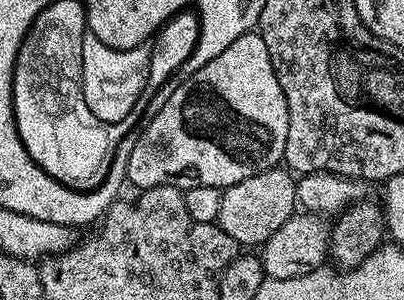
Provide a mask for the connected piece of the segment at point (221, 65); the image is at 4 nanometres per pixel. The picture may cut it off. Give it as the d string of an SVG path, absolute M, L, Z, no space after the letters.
M252 32L245 36L237 36L225 52L218 56L213 56L209 64L201 64L197 72L189 76L189 80L178 83L174 87L168 98L164 97L161 101L161 112L151 114L148 117L147 127L143 131L138 131L133 152L129 152L129 164L127 165L126 181L135 185L139 190L148 190L154 186L178 186L180 190L185 191L189 188L198 186L218 186L226 188L237 184L241 180L249 180L249 176L257 176L266 170L276 169L283 162L283 153L285 152L285 136L289 136L289 108L287 107L287 97L281 88L281 80L277 80L277 72L273 68L273 60L269 56L269 48L265 48L265 40L258 32Z

